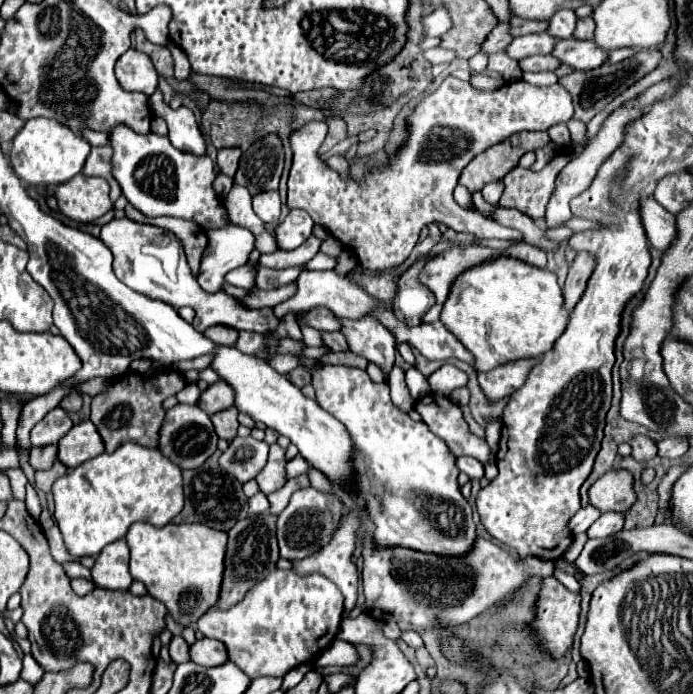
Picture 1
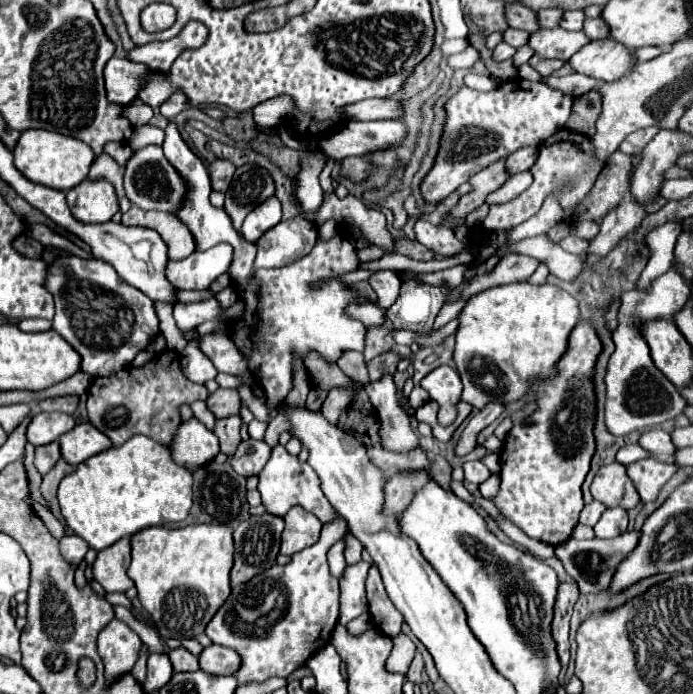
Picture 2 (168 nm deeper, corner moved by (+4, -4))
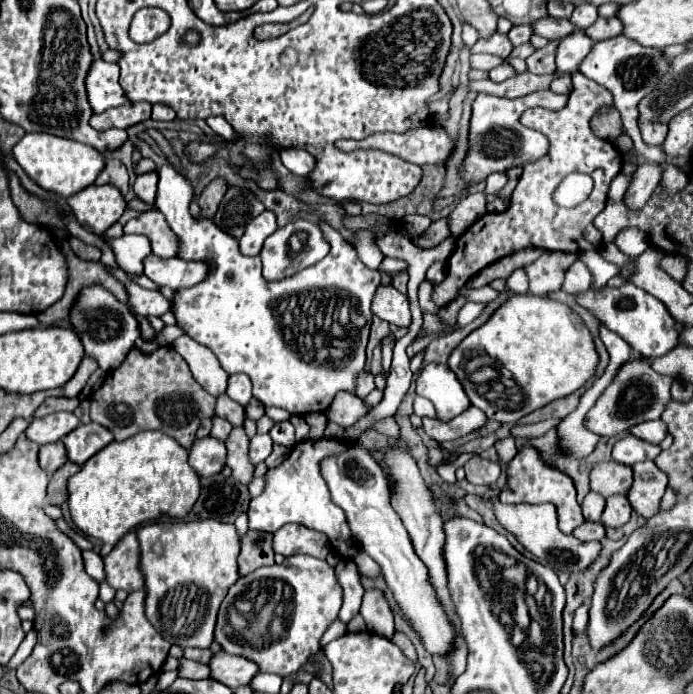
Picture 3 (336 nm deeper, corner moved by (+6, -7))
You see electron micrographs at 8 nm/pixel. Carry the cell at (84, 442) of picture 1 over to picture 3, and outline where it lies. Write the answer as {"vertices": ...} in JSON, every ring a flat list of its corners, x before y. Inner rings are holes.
{"vertices":[[95,422,81,424,71,434,67,434,67,438,63,438,67,458,79,466,87,462,93,454,97,454,101,448,105,448,109,442,113,442,113,434]]}

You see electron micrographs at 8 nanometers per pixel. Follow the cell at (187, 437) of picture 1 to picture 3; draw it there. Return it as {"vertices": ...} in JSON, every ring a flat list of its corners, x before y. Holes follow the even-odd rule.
{"vertices":[[207,436,199,438,193,442,189,448,189,466,199,474,199,476,213,476,221,472,225,466,225,446,223,442]]}

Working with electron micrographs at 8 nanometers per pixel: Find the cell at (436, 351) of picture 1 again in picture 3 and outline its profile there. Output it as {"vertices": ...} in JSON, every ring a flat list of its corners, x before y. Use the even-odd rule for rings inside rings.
{"vertices":[[467,302,461,310,459,310,459,314,457,314,457,324,459,326,467,326,473,318,477,318,479,314,481,314,481,310,483,310,483,306,485,304,475,304,475,302]]}

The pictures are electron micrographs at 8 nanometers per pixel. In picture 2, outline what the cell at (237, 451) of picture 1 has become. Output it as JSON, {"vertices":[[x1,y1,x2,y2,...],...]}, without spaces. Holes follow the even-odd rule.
{"vertices":[[257,439,241,441,237,453,231,457,231,465,239,475,245,477,259,475,259,471,269,461,269,455,271,455,271,447,265,441,257,441]]}

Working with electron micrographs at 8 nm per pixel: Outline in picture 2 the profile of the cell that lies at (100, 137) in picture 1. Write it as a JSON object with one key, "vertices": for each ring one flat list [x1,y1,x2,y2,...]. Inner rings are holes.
{"vertices":[[107,143,107,145,105,145,105,151,107,151,117,163,121,163,121,165,125,165,125,163,131,159,131,155,133,155,133,149,131,149,127,143,123,143,123,145,119,145,119,143]]}

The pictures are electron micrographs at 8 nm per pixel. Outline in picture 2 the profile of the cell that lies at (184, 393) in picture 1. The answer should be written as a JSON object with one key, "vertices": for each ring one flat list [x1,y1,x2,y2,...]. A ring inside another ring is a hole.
{"vertices":[[195,401,193,405,191,405,191,409,193,409,193,413,195,413,195,417,207,427,207,429,213,429,215,427,215,415,209,411,209,407,203,403,203,401]]}

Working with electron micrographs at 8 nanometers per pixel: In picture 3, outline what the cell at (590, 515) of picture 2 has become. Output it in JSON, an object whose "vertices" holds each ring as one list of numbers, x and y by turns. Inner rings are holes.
{"vertices":[[589,492,581,504,583,508,583,516,585,520,591,520,591,522,599,522,601,520,601,514,605,510,605,498,601,494,593,494]]}

